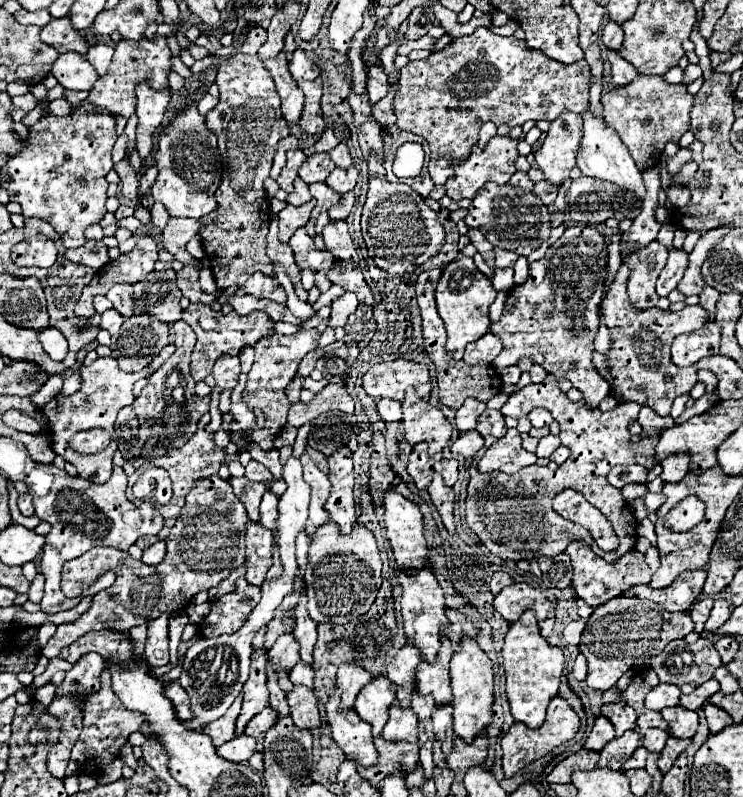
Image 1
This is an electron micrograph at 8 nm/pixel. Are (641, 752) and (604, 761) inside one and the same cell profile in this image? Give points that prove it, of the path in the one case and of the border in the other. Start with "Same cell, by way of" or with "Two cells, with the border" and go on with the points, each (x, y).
Two cells, with the border (623, 770), (624, 763), (632, 756), (632, 753), (634, 753), (634, 751), (636, 751), (636, 749), (639, 746), (641, 746)

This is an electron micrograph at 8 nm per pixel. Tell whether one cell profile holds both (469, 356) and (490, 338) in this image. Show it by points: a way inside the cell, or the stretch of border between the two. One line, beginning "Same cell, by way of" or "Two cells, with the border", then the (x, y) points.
Same cell, by way of (479, 355)

